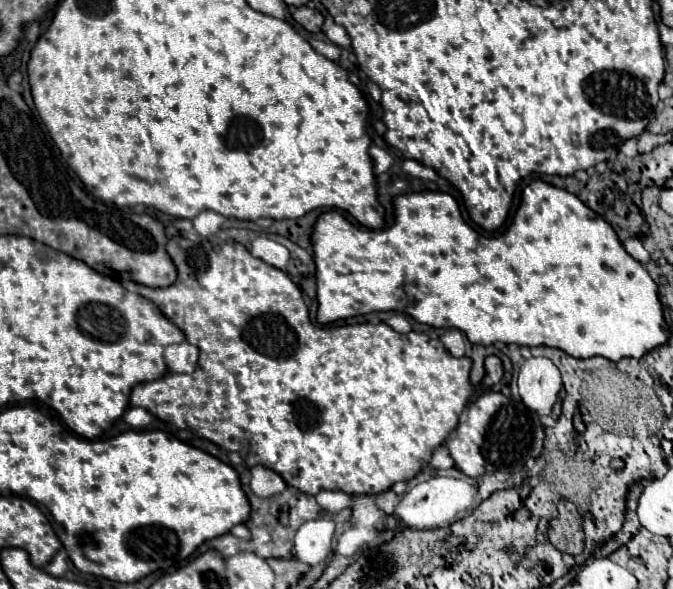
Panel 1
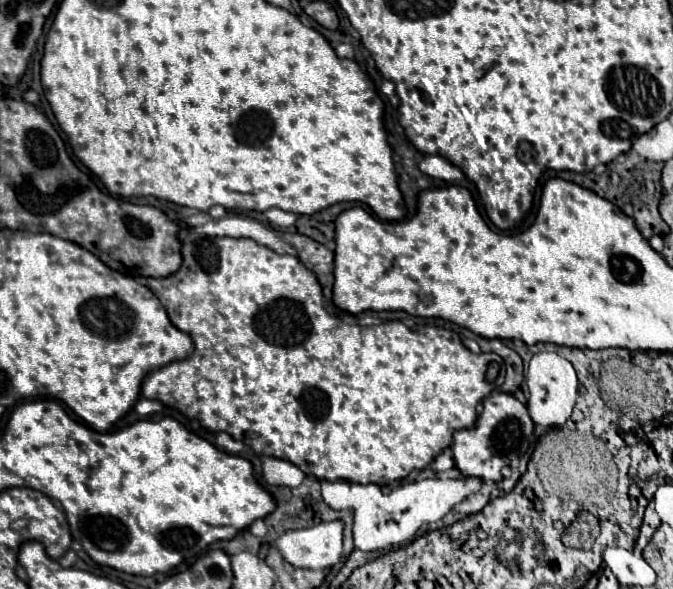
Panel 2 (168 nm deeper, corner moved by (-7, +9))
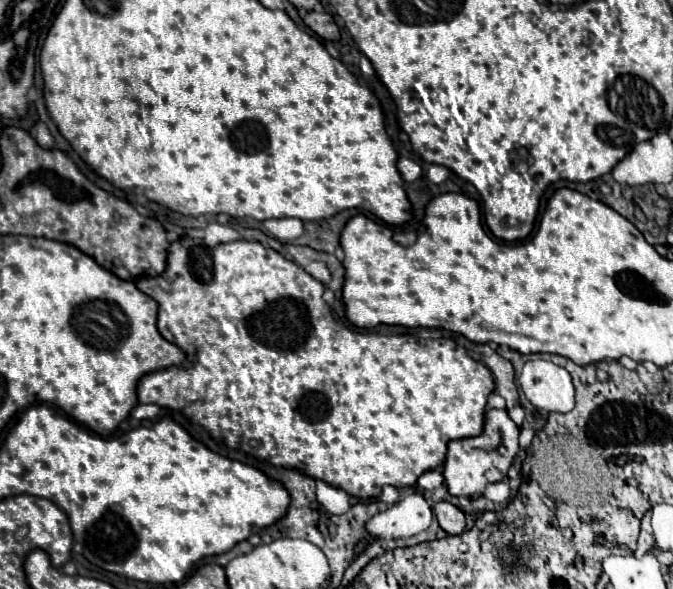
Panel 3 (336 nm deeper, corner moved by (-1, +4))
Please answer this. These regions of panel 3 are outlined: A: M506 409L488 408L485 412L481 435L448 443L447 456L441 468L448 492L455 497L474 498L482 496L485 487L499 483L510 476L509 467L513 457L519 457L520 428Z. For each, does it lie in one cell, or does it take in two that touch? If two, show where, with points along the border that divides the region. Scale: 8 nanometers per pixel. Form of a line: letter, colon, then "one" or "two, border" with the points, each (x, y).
A: one

